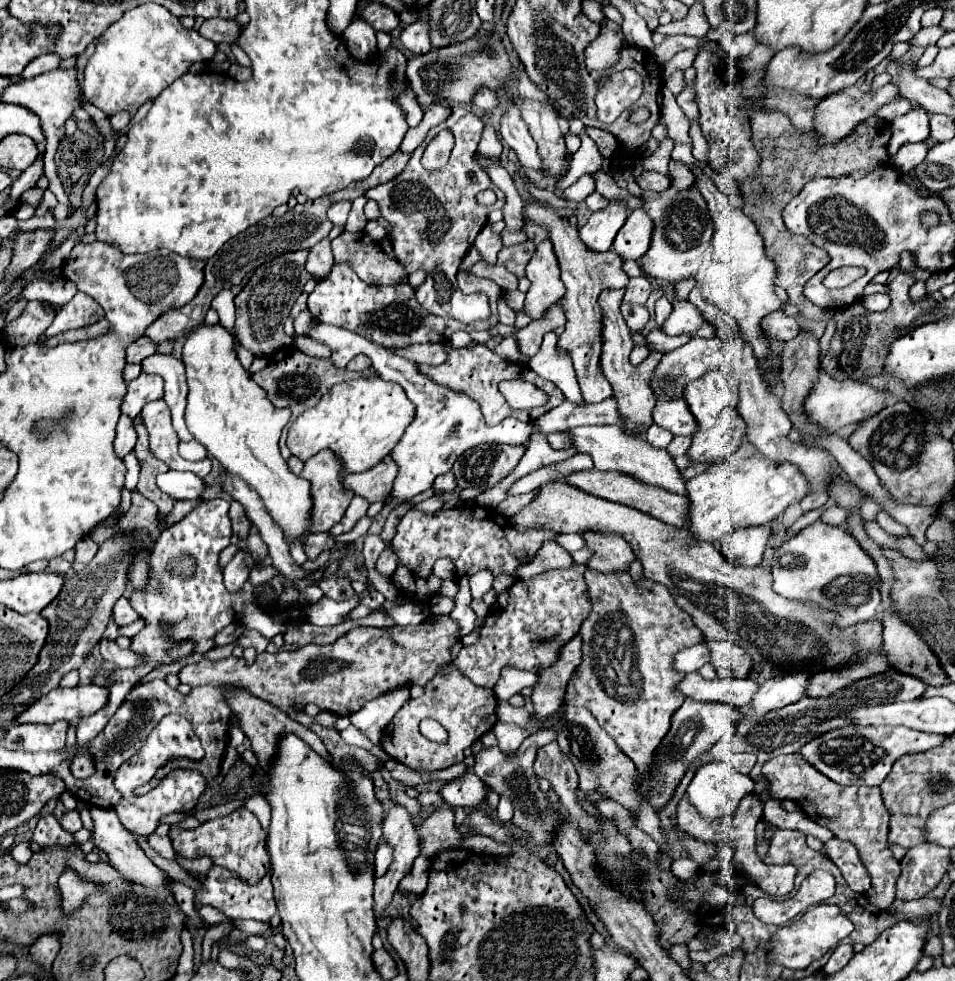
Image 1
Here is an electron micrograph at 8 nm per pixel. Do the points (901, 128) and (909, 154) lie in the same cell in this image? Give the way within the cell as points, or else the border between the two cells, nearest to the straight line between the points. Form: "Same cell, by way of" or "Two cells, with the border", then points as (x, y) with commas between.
Two cells, with the border (890, 159), (892, 157), (895, 157), (896, 153), (900, 150), (900, 147), (903, 147), (904, 145), (925, 142)

